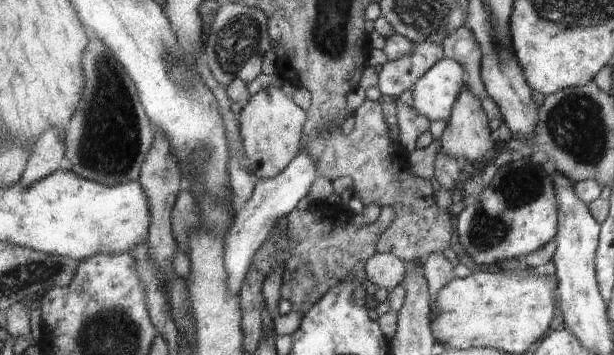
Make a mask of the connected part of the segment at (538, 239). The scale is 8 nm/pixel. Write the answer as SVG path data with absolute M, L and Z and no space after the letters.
M533 156L508 162L498 169L481 194L482 200L468 204L456 217L456 236L461 248L476 264L493 265L532 254L556 238L560 205L553 178Z

